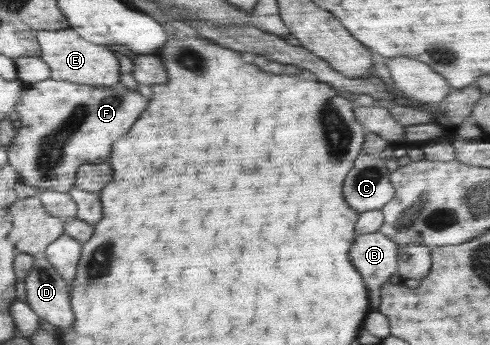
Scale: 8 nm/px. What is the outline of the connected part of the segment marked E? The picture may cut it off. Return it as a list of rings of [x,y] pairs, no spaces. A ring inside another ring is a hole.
[[[73,28],[40,31],[40,57],[49,65],[50,78],[73,81],[99,87],[110,87],[119,82],[119,64],[109,46],[93,44],[83,39]]]

